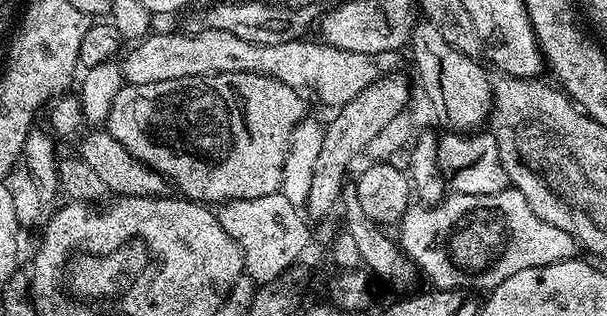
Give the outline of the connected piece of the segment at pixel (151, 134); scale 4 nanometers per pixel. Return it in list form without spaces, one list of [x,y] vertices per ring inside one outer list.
[[[245,72],[244,74],[220,74],[209,81],[211,92],[218,96],[218,100],[193,100],[192,88],[149,88],[147,84],[128,84],[125,83],[116,98],[113,99],[111,113],[108,114],[104,128],[110,132],[112,138],[122,143],[140,162],[147,164],[151,170],[165,176],[171,185],[179,188],[185,199],[205,202],[210,206],[218,206],[223,201],[261,198],[273,192],[281,192],[282,175],[284,174],[284,162],[290,149],[290,135],[294,127],[301,120],[307,119],[306,112],[307,97],[301,91],[284,82],[280,82],[271,76],[262,76],[256,72]]]

